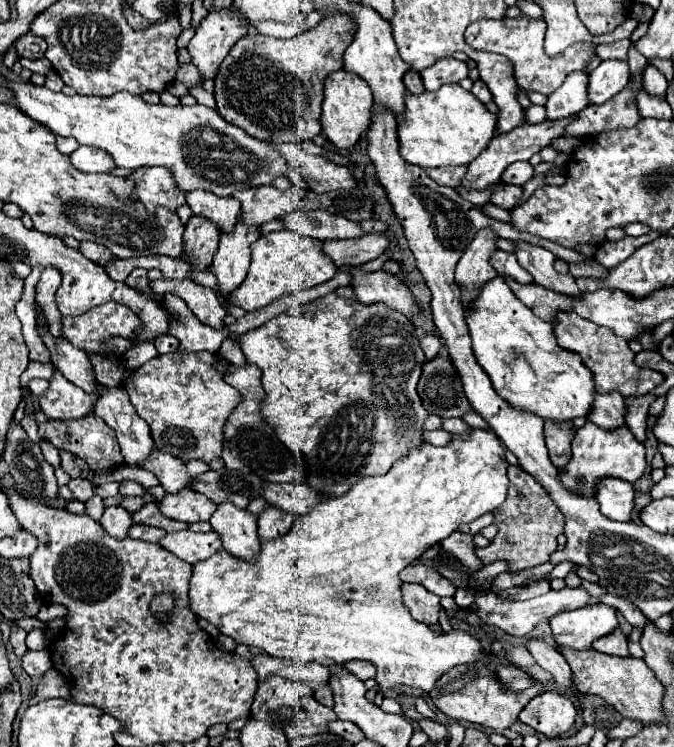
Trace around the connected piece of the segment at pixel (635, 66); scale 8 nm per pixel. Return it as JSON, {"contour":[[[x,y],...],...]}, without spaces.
{"contour":[[[632,43],[630,49],[628,49],[628,65],[630,65],[630,71],[632,71],[632,73],[638,73],[640,69],[644,69],[644,67],[648,65],[646,57],[644,57],[640,51],[636,51],[634,43]]]}

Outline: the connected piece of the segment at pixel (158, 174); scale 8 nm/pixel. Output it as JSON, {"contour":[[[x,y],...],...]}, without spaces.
{"contour":[[[140,167],[130,175],[130,179],[136,183],[132,199],[144,203],[148,213],[154,213],[158,205],[176,211],[186,203],[186,191],[176,185],[172,173],[164,167]]]}

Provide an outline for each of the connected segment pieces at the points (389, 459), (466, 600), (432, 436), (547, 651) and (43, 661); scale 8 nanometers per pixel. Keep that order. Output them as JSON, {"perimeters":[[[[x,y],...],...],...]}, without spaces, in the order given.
{"perimeters":[[[[328,293],[244,333],[240,349],[248,363],[262,369],[262,387],[266,393],[260,405],[262,417],[274,427],[276,437],[308,463],[306,479],[298,479],[298,485],[306,485],[322,497],[342,497],[362,477],[388,473],[392,463],[426,441],[424,421],[428,411],[416,393],[424,351],[412,321],[384,303],[362,307],[356,299]]],[[[470,587],[458,588],[454,595],[459,607],[470,607],[474,602],[475,590]]],[[[438,429],[438,431],[428,431],[426,439],[432,445],[448,445],[452,441],[452,435],[448,431],[444,431],[444,429]]],[[[528,639],[526,649],[542,669],[546,669],[548,673],[554,675],[554,681],[558,685],[564,685],[570,689],[570,693],[574,693],[574,689],[570,685],[570,667],[566,665],[566,659],[554,647],[550,647],[548,643],[544,643],[540,639]]],[[[26,651],[22,657],[22,667],[30,677],[40,679],[50,669],[50,657],[48,651]]]]}

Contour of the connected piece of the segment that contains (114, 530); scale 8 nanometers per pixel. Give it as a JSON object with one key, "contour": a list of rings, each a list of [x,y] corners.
{"contour":[[[106,507],[104,515],[100,517],[100,525],[116,539],[122,539],[126,535],[126,529],[132,525],[132,517],[122,507]]]}

